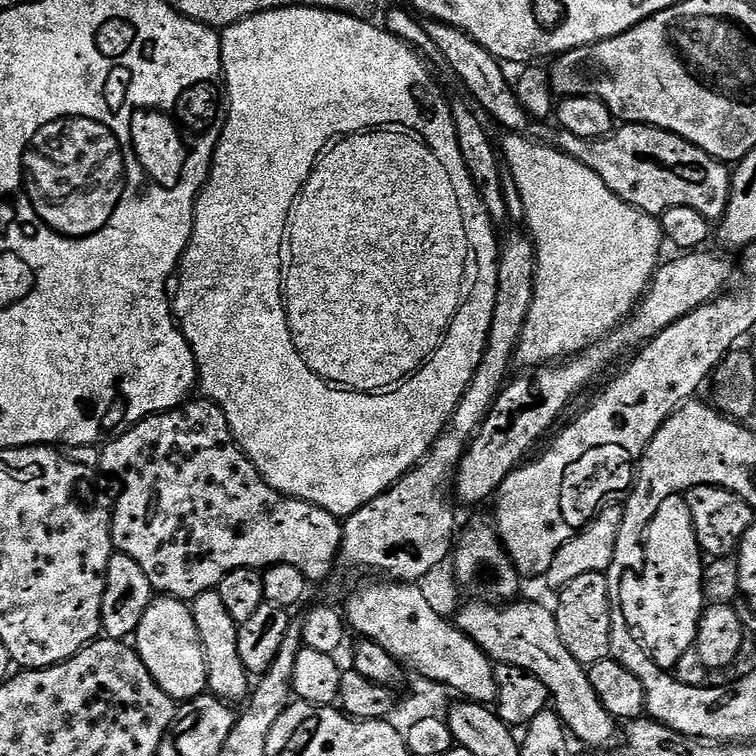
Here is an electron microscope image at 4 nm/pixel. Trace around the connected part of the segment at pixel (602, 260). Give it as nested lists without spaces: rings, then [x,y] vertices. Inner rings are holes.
[[[512,138],[508,144],[508,156],[506,162],[513,171],[514,181],[518,184],[518,190],[521,191],[522,206],[524,207],[524,220],[528,224],[527,231],[530,233],[536,246],[536,285],[534,286],[534,298],[530,302],[530,314],[526,314],[526,326],[522,330],[522,338],[520,345],[516,347],[515,359],[520,360],[525,365],[525,369],[531,370],[541,366],[551,365],[553,362],[559,362],[567,357],[575,356],[581,352],[585,352],[589,346],[596,344],[604,336],[608,336],[625,319],[632,315],[632,309],[640,303],[648,286],[652,282],[652,276],[656,273],[658,265],[661,263],[660,247],[665,247],[666,241],[663,232],[660,231],[659,219],[650,216],[646,212],[639,212],[634,206],[630,206],[622,198],[618,198],[618,194],[614,194],[610,190],[610,186],[606,186],[606,182],[602,182],[602,178],[598,178],[598,174],[594,174],[594,170],[590,170],[590,166],[582,166],[582,162],[578,162],[574,158],[570,158],[564,152],[560,152],[557,148],[539,140],[530,140],[527,138]]]

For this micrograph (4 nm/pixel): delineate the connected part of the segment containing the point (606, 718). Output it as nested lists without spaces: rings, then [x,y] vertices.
[[[468,602],[468,605],[454,616],[454,623],[460,631],[464,632],[487,654],[488,659],[497,665],[509,664],[515,668],[526,670],[538,682],[548,687],[548,695],[554,705],[554,711],[560,716],[565,729],[573,737],[576,736],[584,744],[592,748],[604,748],[612,739],[617,739],[618,724],[612,715],[604,709],[598,694],[594,694],[594,686],[590,686],[588,668],[566,650],[566,642],[562,642],[562,634],[558,634],[558,622],[556,613],[551,607],[543,608],[540,604],[520,604],[521,602],[509,602],[507,604],[486,604],[483,602]]]

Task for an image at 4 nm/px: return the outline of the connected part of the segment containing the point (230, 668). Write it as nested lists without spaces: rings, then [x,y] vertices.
[[[219,591],[203,592],[190,604],[194,626],[198,626],[198,638],[202,642],[202,650],[206,658],[208,671],[207,691],[225,702],[243,701],[250,692],[250,674],[246,666],[242,666],[242,657],[238,655],[238,634],[240,625],[230,618],[226,605],[222,603]]]

